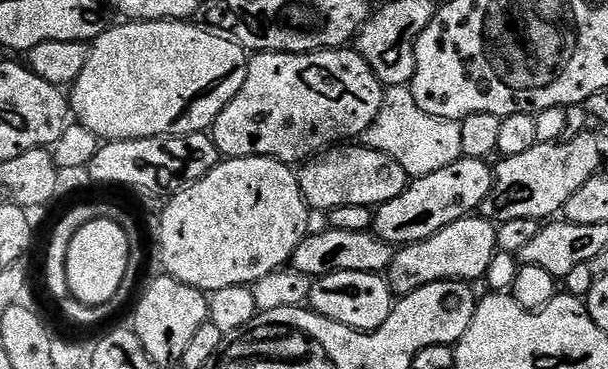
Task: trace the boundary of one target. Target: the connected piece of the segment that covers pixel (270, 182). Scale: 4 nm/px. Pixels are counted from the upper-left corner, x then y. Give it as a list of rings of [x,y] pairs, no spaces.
[[[233,157],[220,160],[199,181],[194,181],[170,198],[159,221],[159,257],[166,276],[176,277],[202,293],[212,294],[221,287],[251,287],[263,276],[278,273],[290,262],[293,251],[307,234],[306,199],[302,197],[296,170],[272,157]]]

